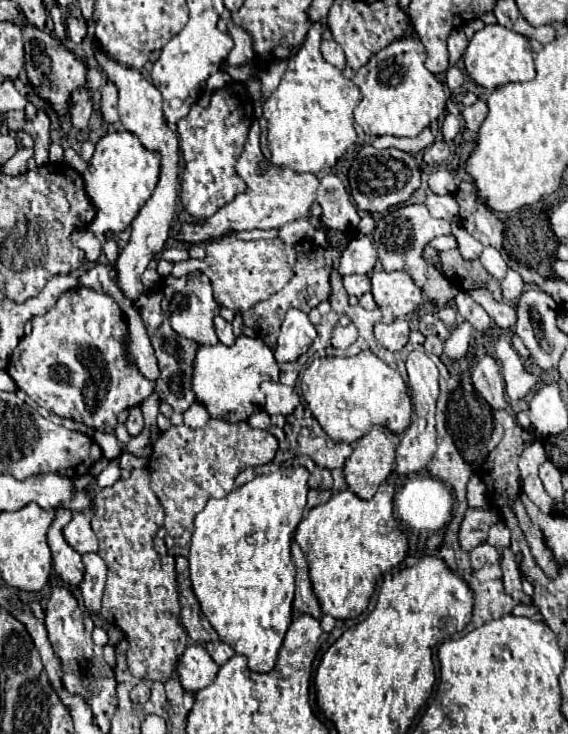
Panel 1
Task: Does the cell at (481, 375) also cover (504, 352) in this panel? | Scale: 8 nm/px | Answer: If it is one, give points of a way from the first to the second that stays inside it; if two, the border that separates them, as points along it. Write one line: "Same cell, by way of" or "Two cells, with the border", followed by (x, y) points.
Two cells, with the border (493, 355), (498, 365), (500, 365), (500, 373), (506, 387), (506, 395), (511, 403)

